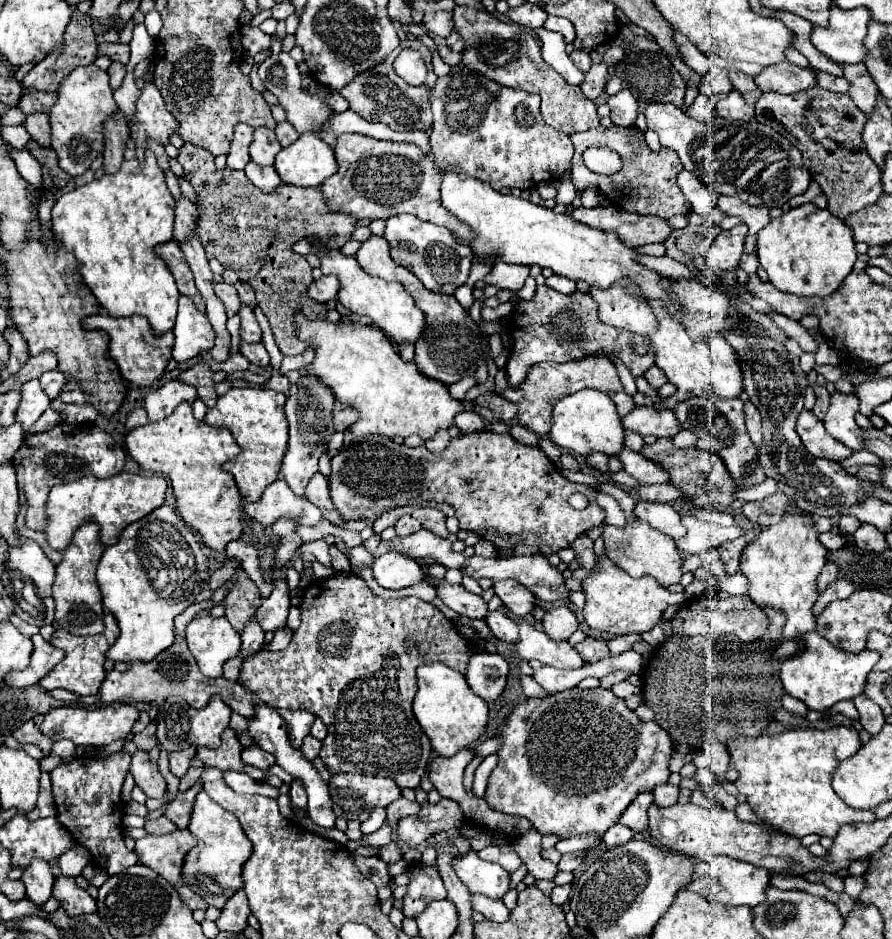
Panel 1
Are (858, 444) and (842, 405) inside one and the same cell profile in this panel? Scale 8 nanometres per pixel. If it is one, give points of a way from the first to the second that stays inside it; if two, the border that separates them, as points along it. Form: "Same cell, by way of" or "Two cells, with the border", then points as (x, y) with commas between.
Same cell, by way of (846, 435)

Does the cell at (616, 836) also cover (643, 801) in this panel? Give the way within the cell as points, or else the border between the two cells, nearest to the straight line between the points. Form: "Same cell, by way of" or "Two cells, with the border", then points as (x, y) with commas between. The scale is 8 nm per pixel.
Two cells, with the border (619, 823), (623, 824), (624, 826), (627, 826), (628, 828), (631, 828), (632, 830), (635, 830), (638, 833), (638, 835)

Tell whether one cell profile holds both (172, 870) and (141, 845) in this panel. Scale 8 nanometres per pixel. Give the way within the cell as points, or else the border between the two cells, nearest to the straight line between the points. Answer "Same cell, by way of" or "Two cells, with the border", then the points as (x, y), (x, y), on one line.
Same cell, by way of (162, 866)

